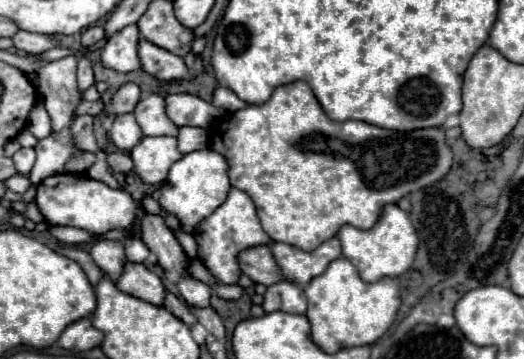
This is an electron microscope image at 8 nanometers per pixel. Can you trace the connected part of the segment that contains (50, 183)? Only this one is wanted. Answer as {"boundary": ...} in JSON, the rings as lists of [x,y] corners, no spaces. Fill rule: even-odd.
{"boundary":[[[52,175],[38,185],[36,205],[50,225],[78,227],[94,235],[104,235],[112,229],[128,231],[136,219],[136,201],[120,189],[110,189],[106,183],[84,175]]]}

